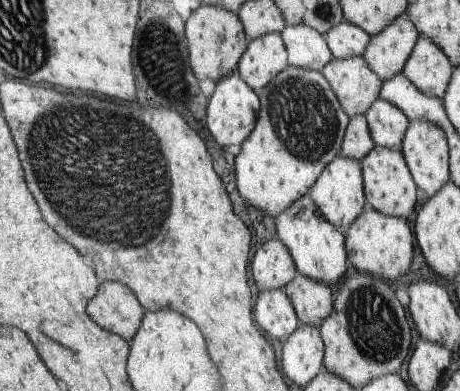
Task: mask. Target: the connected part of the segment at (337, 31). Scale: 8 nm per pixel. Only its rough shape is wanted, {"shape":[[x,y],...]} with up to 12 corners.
{"shape":[[343,20],[325,34],[335,59],[361,57],[370,34]]}

